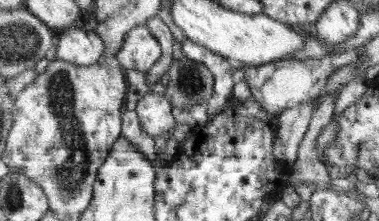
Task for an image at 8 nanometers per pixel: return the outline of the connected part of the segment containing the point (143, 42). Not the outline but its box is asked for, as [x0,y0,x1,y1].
[116,25,162,72]

